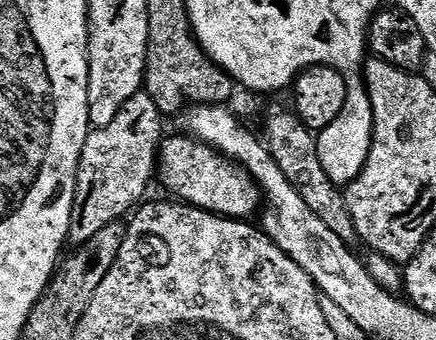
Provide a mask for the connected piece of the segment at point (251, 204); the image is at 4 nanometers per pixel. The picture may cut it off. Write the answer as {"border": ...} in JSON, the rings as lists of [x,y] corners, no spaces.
{"border":[[[169,136],[160,145],[159,180],[161,176],[162,184],[173,193],[170,195],[176,196],[180,201],[190,206],[197,206],[201,210],[208,210],[212,213],[220,214],[222,218],[235,218],[238,220],[252,219],[252,214],[257,209],[260,211],[263,206],[263,191],[261,187],[232,158],[226,158],[225,155],[213,149],[206,142],[199,141],[197,138],[192,136],[184,137],[170,138]]]}

